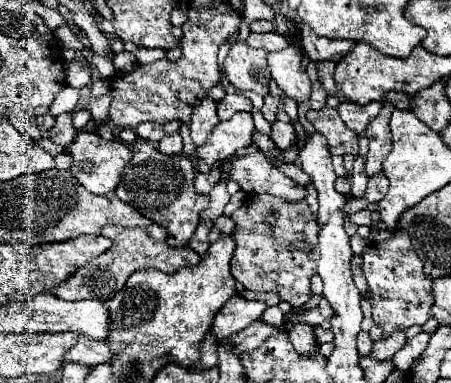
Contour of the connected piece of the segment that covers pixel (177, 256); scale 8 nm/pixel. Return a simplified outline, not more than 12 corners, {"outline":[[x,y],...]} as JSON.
{"outline":[[107,225],[111,249],[53,293],[109,301],[139,269],[175,273],[201,261],[167,229]]}

